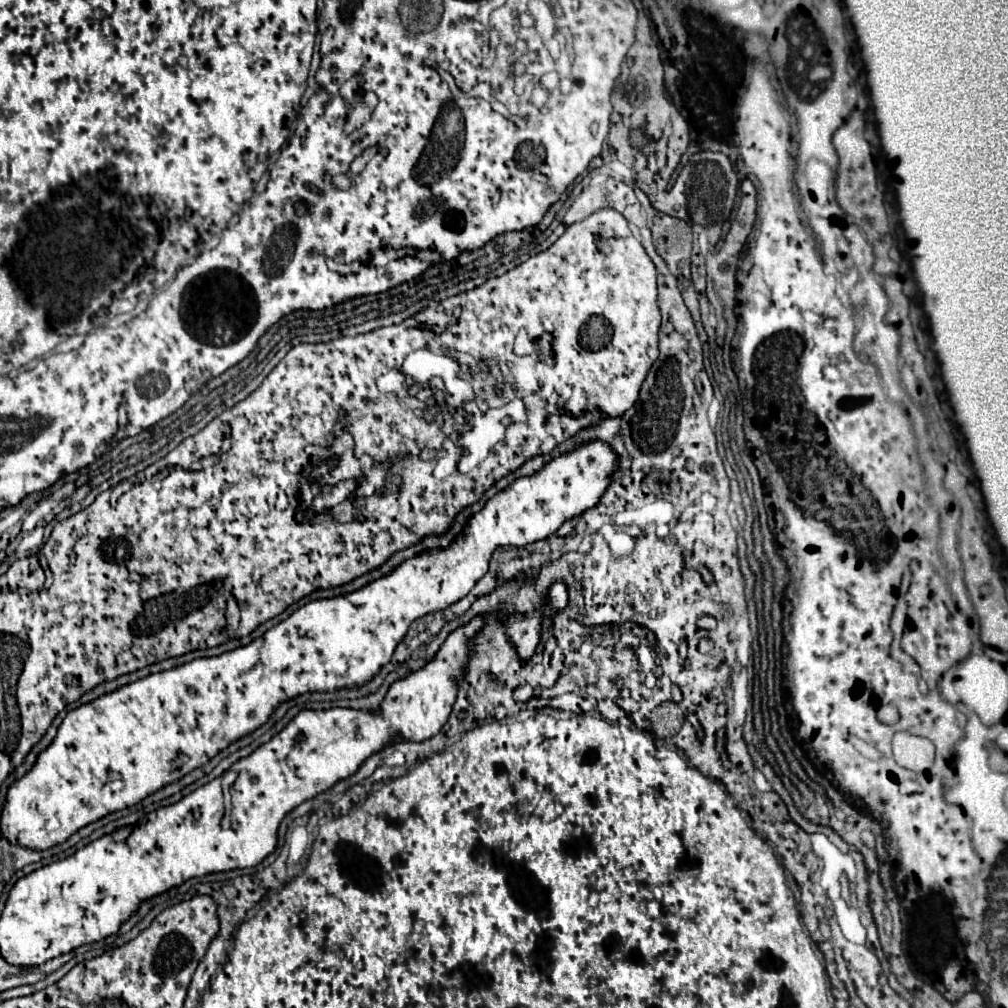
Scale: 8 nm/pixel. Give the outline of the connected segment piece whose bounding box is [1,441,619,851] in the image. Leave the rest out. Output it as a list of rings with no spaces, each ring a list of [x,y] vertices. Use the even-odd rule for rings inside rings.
[[[593,441],[589,445],[581,445],[577,447],[575,451],[571,453],[565,453],[557,459],[553,459],[551,463],[547,463],[539,473],[535,473],[533,477],[523,477],[523,479],[517,479],[513,485],[509,485],[505,491],[497,493],[493,499],[487,501],[487,505],[469,519],[465,531],[461,537],[457,537],[455,543],[451,543],[447,549],[435,549],[435,551],[429,551],[429,553],[423,553],[423,555],[417,555],[415,559],[409,559],[405,563],[401,563],[391,575],[387,577],[381,577],[373,583],[369,583],[367,587],[351,593],[351,595],[341,595],[341,597],[335,597],[335,599],[321,599],[321,601],[311,601],[307,605],[303,605],[301,609],[297,609],[287,621],[281,621],[277,627],[269,629],[263,637],[255,639],[253,643],[245,645],[245,647],[239,647],[239,649],[233,649],[229,653],[223,653],[219,657],[207,657],[207,659],[193,659],[185,665],[179,665],[179,667],[173,667],[169,671],[161,671],[161,673],[155,673],[155,675],[149,675],[145,679],[139,679],[135,683],[129,683],[129,685],[123,685],[119,687],[115,693],[109,693],[109,695],[103,695],[87,705],[81,705],[79,709],[71,711],[63,725],[59,727],[59,733],[57,733],[57,739],[53,739],[53,743],[39,755],[37,763],[33,765],[33,769],[19,781],[15,781],[7,793],[7,801],[5,801],[5,807],[3,807],[3,813],[1,813],[1,835],[5,839],[9,839],[11,843],[15,845],[21,845],[21,847],[27,847],[27,849],[49,849],[49,847],[55,847],[63,841],[67,841],[75,831],[79,831],[81,827],[113,813],[113,811],[121,811],[123,807],[131,807],[135,803],[139,803],[141,799],[145,799],[147,795],[159,791],[161,787],[169,785],[175,781],[175,777],[183,777],[185,773],[197,769],[199,765],[205,763],[205,757],[211,759],[215,757],[219,751],[223,751],[225,747],[229,747],[231,743],[235,743],[237,739],[253,733],[255,729],[259,729],[263,723],[267,723],[267,719],[273,715],[273,711],[277,709],[277,705],[297,697],[297,695],[303,695],[303,693],[313,693],[313,691],[339,691],[339,689],[351,689],[351,687],[363,687],[365,683],[369,683],[383,665],[387,665],[391,661],[391,655],[395,651],[395,647],[405,639],[407,635],[407,629],[409,625],[417,619],[417,617],[423,617],[425,613],[429,611],[437,611],[437,609],[445,609],[449,607],[451,603],[459,601],[461,597],[465,597],[473,585],[487,573],[487,565],[489,565],[489,555],[495,551],[495,547],[499,545],[515,545],[515,547],[523,547],[527,543],[533,543],[533,541],[539,541],[539,539],[545,539],[549,535],[553,535],[567,519],[575,517],[575,515],[581,515],[583,511],[591,509],[597,505],[597,501],[601,499],[601,495],[605,493],[607,485],[609,485],[609,475],[617,469],[619,465],[619,459],[617,455],[613,453],[613,449],[603,443],[603,441]],[[177,753],[183,753],[187,755],[189,759],[179,767],[175,769],[171,763],[173,759],[177,757]]]

